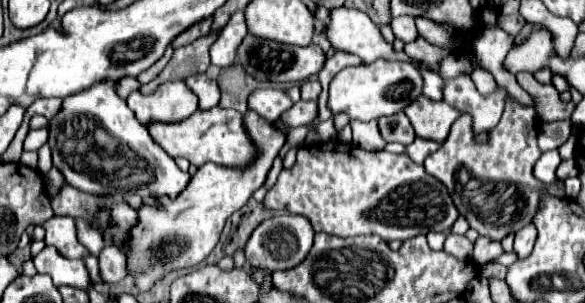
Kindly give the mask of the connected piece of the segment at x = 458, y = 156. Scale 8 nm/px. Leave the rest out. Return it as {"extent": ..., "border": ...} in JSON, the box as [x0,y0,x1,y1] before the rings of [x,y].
{"extent":[424,97,564,241],"border":[[[512,97],[508,99],[508,111],[504,111],[498,127],[490,131],[488,143],[476,145],[472,141],[470,115],[460,115],[442,147],[424,161],[424,169],[446,185],[460,215],[470,221],[470,227],[494,241],[532,223],[542,189],[564,197],[562,181],[556,187],[548,187],[532,175],[532,167],[542,155],[536,145],[538,123],[534,107],[518,105]]]}

